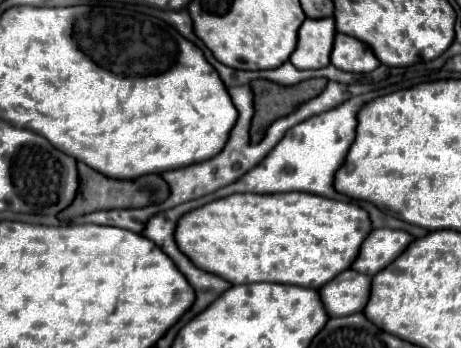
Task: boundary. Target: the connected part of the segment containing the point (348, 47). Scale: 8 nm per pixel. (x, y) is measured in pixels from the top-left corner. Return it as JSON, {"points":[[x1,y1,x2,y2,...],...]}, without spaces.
{"points":[[336,34,330,60,338,70,352,74,368,74,380,66,380,60,372,54,370,46,364,46,364,42,346,34]]}

